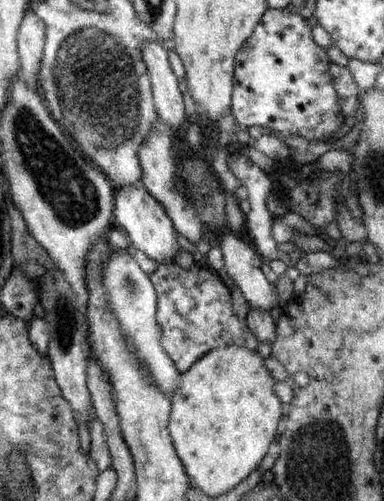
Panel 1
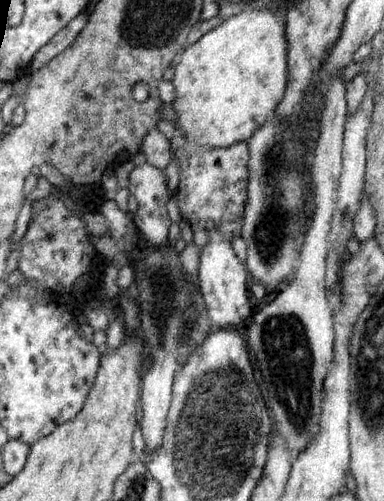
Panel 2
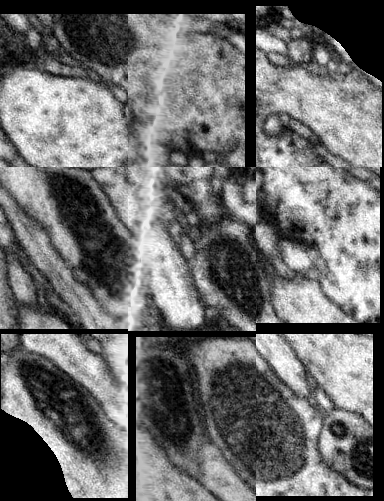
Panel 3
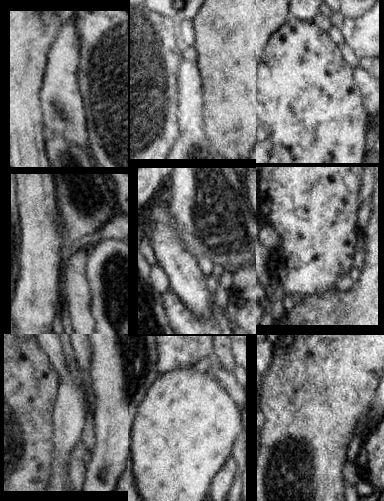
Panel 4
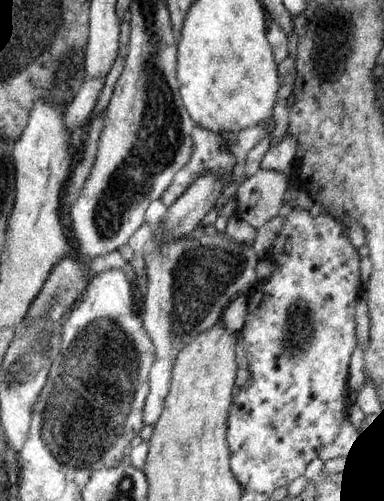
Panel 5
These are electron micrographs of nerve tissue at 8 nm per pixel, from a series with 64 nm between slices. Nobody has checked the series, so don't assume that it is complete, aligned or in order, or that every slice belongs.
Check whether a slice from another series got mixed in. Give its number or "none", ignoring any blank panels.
none

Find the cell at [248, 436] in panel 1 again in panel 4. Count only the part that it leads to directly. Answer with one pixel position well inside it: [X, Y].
[184, 433]

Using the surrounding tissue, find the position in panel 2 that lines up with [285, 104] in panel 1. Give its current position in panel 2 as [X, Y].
[50, 351]

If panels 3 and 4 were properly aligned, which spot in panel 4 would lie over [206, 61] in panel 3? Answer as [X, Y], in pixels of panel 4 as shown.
[359, 379]

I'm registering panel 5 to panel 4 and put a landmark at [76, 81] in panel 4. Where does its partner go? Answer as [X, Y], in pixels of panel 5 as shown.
[32, 401]

